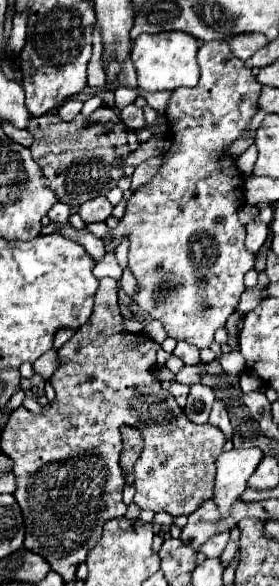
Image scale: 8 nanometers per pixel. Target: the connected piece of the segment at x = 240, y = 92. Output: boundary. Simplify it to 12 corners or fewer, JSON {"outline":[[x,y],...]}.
{"outline":[[223,40],[173,92],[177,152],[127,200],[133,296],[209,348],[237,310],[261,84]]}

